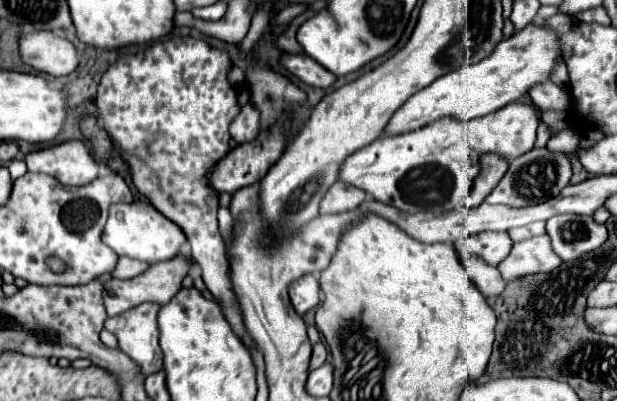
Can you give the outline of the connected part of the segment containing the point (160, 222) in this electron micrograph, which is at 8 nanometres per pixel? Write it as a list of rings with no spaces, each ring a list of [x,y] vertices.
[[[117,203],[109,209],[103,243],[111,247],[119,257],[129,257],[155,265],[159,261],[177,257],[179,247],[185,243],[185,233],[149,203]]]

